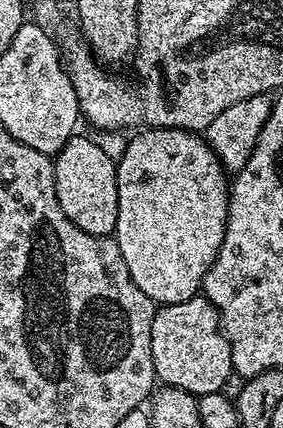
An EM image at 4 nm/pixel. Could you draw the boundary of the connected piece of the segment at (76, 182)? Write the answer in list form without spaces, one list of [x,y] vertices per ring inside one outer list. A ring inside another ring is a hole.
[[[74,134],[53,156],[56,197],[72,225],[84,229],[84,233],[113,236],[118,216],[118,165],[113,154],[110,156],[96,140],[82,134]]]

